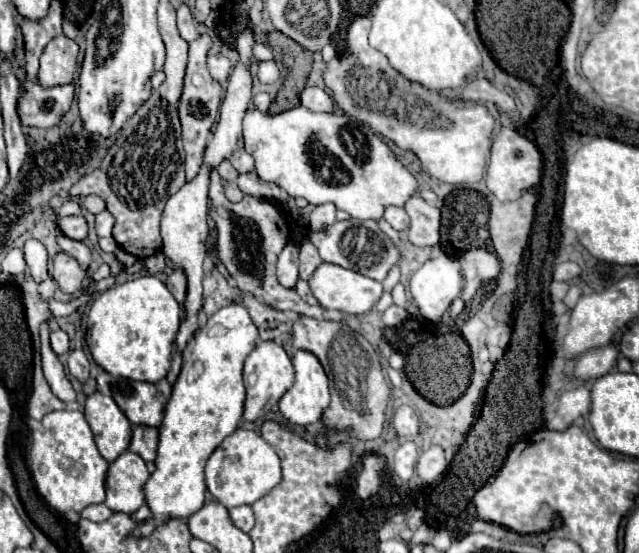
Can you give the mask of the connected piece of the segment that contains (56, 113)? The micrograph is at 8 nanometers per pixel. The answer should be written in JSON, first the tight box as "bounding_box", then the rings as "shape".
{"bounding_box":[16,82,74,128],"shape":[[[32,82],[18,98],[16,108],[22,126],[48,128],[60,122],[60,118],[70,110],[72,100],[74,84],[42,88],[38,82]]]}

